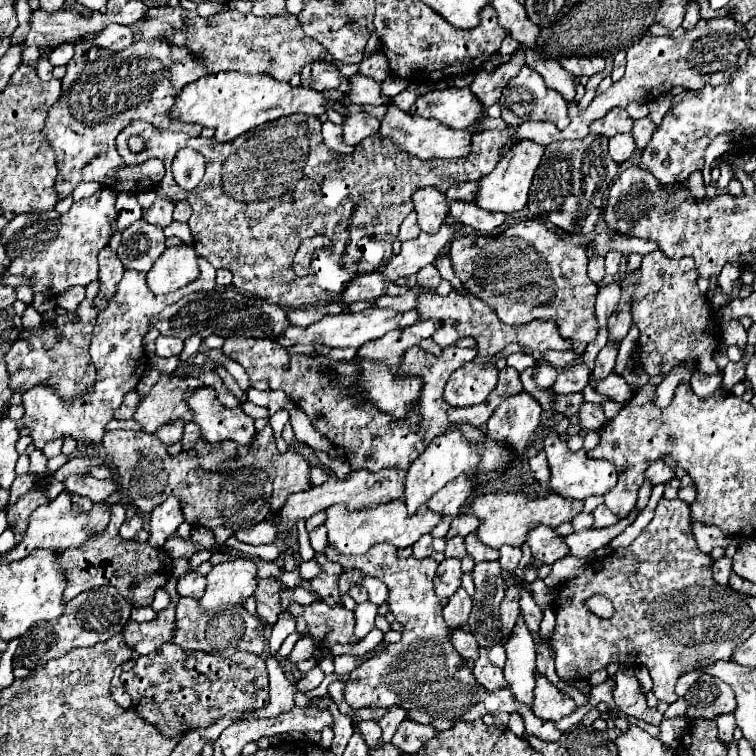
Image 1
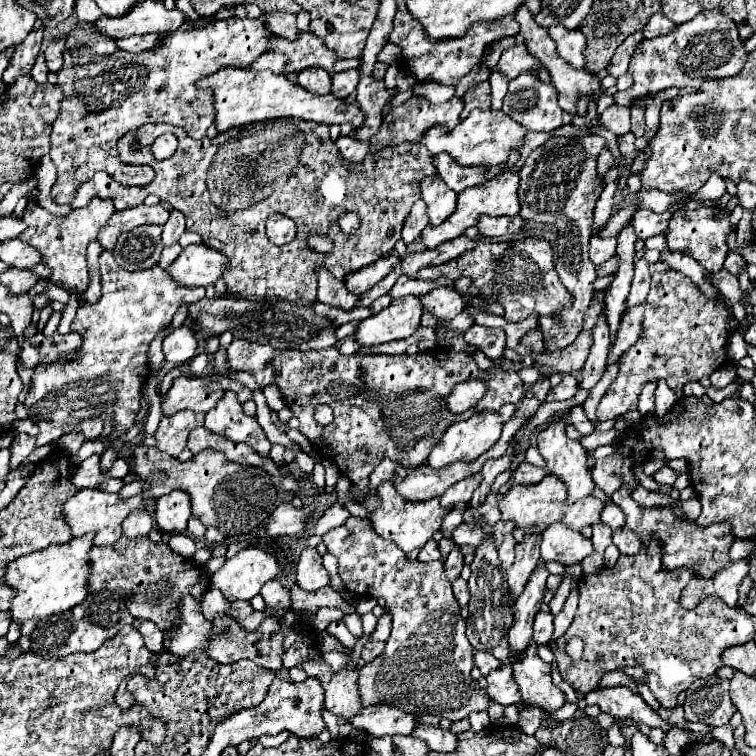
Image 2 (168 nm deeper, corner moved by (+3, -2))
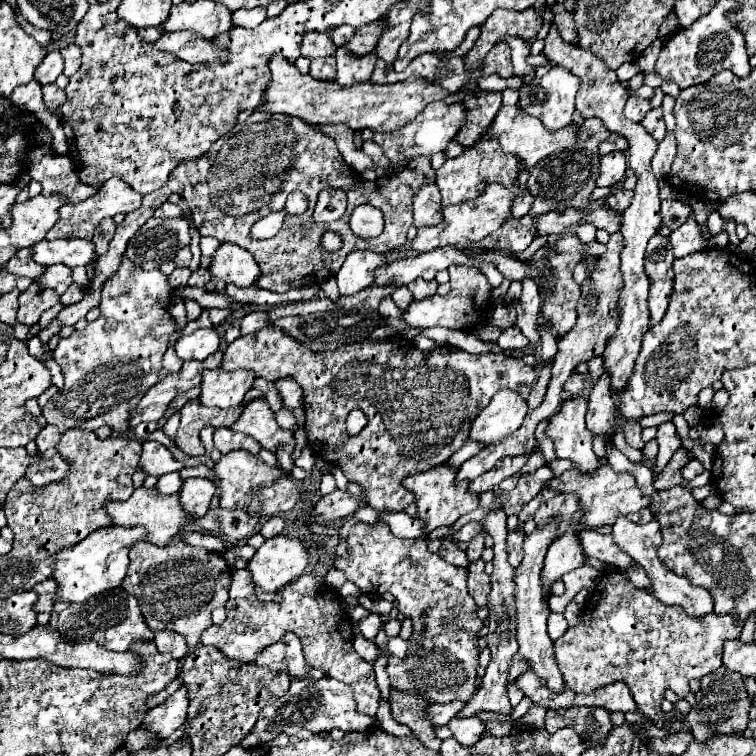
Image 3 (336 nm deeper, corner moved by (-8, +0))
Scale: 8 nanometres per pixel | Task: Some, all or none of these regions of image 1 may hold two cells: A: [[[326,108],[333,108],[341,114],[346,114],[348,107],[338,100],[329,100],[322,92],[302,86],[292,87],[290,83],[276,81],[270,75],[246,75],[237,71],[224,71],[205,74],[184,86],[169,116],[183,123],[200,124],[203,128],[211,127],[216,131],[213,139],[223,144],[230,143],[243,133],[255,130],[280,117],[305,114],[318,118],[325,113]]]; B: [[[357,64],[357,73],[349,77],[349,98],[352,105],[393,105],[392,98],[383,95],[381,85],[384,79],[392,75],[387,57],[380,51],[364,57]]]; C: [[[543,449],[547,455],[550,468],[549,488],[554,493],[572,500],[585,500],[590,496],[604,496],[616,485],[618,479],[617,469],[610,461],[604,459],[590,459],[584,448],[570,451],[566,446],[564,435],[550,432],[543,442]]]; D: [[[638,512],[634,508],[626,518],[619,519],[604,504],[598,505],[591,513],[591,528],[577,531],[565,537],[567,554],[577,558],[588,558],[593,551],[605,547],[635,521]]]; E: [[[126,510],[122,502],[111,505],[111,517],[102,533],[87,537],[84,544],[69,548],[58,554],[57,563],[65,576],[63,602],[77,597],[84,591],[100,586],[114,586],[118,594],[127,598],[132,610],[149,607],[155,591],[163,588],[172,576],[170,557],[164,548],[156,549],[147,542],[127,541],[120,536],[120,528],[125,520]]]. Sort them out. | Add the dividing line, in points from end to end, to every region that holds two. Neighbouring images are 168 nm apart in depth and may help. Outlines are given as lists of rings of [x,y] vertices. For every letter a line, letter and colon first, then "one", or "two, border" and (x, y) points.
A: one
B: two, border (357, 73), (374, 78), (380, 84)
C: one
D: two, border (620, 520), (610, 526), (591, 528)
E: one

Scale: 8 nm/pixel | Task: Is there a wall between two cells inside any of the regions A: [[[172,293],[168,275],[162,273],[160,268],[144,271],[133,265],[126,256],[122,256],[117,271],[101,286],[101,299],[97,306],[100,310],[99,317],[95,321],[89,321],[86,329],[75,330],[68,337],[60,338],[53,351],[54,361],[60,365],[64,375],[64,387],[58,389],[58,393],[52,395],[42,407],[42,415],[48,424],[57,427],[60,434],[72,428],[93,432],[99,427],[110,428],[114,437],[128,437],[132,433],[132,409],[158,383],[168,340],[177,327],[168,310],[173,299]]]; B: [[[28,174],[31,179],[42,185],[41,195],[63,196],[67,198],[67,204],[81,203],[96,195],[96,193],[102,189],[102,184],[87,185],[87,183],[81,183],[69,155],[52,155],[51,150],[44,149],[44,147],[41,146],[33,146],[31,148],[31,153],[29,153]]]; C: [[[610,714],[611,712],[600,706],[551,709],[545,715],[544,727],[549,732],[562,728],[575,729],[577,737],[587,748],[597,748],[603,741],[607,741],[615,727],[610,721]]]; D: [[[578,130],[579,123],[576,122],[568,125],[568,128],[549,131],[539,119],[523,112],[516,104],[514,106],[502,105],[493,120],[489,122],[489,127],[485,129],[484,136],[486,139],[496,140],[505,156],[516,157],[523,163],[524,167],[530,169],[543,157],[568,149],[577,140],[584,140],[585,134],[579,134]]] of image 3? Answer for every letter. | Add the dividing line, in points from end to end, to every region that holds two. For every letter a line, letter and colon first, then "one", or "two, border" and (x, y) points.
A: one
B: one
C: one
D: one

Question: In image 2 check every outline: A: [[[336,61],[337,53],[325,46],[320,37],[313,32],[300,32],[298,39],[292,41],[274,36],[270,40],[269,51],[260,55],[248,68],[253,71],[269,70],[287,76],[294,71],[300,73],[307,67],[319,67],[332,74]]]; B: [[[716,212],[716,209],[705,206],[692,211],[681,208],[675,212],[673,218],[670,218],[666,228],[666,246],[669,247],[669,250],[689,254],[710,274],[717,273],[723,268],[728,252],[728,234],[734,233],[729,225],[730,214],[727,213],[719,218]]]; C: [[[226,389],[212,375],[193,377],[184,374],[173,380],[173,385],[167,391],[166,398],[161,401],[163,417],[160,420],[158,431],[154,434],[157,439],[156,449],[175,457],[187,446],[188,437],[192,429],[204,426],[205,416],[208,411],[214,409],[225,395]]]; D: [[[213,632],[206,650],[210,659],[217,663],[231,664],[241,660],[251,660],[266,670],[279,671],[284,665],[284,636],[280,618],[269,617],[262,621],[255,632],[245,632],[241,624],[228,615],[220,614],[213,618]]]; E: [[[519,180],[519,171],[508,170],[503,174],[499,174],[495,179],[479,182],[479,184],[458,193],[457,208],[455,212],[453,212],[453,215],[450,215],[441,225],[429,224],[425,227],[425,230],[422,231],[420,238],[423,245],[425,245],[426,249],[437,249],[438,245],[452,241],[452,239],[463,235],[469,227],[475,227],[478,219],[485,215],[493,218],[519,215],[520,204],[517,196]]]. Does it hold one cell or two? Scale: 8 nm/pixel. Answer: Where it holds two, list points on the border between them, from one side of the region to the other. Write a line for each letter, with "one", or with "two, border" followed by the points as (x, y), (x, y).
A: one
B: one
C: two, border (205, 414), (203, 412), (183, 409), (172, 414), (163, 415)
D: one
E: one

